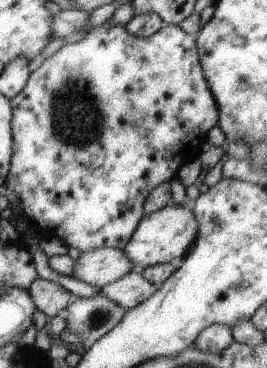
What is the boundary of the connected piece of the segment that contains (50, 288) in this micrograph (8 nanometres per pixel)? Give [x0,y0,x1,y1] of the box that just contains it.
[26,277,77,318]

